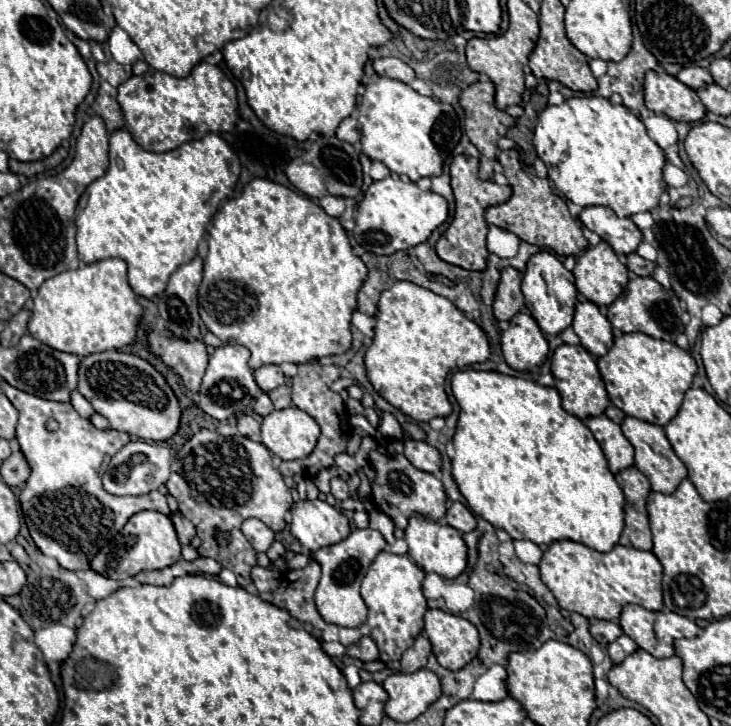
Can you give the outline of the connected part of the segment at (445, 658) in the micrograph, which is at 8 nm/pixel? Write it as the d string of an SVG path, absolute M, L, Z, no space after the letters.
M428 609L424 615L424 633L432 643L438 663L446 669L458 671L478 655L478 631L460 615Z

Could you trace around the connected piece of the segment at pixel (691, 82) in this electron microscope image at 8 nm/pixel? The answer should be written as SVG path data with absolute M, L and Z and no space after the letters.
M692 65L692 67L682 69L676 77L678 77L684 85L688 85L688 87L692 87L692 89L700 89L700 87L712 83L710 71L708 71L708 69L702 69L702 67L698 67L698 65Z

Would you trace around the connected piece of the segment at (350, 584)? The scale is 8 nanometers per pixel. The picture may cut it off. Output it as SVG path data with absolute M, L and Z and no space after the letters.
M354 527L352 535L348 539L310 553L310 557L322 567L322 577L320 577L314 601L316 601L320 615L328 623L334 623L340 627L360 627L360 623L364 623L366 603L360 595L360 583L362 583L368 567L374 563L376 555L380 551L384 551L384 547L386 547L386 541L378 531Z

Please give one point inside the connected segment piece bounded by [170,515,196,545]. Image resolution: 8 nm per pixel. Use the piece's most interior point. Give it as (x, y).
(185, 529)

